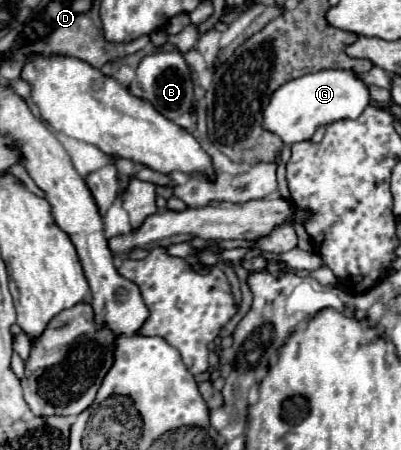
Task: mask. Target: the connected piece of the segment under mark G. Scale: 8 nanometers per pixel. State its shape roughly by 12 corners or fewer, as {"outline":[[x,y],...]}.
{"outline":[[317,71],[287,81],[263,111],[263,129],[289,151],[319,127],[357,119],[369,105],[355,71]]}

